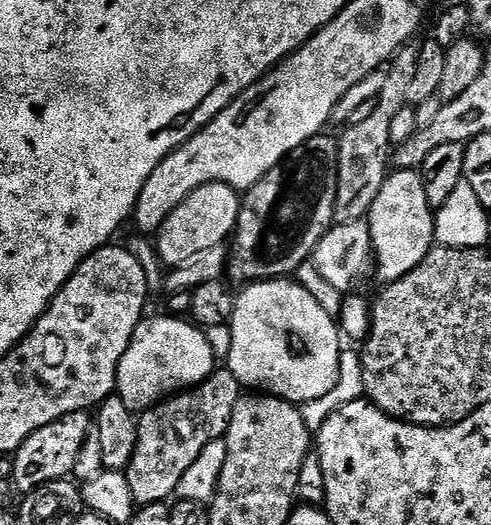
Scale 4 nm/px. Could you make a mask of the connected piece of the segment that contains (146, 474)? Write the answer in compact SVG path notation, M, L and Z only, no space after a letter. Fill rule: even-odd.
M218 369L197 387L183 390L141 412L136 453L124 472L128 489L132 489L132 497L138 507L166 503L169 495L177 492L180 479L188 473L188 469L192 469L204 449L225 436L238 398L240 384L236 376L229 369Z

